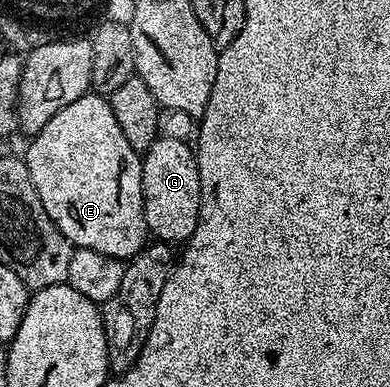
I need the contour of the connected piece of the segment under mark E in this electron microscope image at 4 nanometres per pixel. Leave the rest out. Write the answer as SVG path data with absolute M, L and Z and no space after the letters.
M88 94L69 102L65 110L57 110L40 132L30 137L31 145L25 151L33 186L37 186L37 198L45 206L45 214L53 218L57 230L75 248L97 250L97 254L109 254L109 258L126 262L149 243L149 233L143 213L143 161L140 153L129 146L117 118L113 118L111 101L106 96Z

